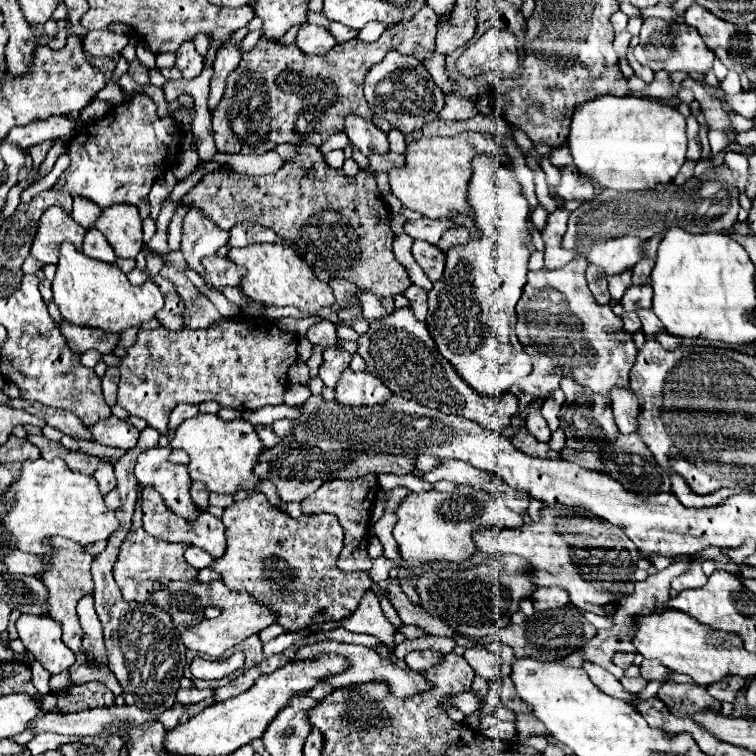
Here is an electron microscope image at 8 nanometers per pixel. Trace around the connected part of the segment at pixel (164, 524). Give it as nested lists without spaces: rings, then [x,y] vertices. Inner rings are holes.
[[[146,486],[142,490],[142,522],[144,522],[144,530],[160,540],[166,540],[166,542],[182,542],[182,544],[188,544],[188,546],[198,546],[202,550],[206,550],[212,558],[218,558],[224,554],[226,550],[226,536],[224,536],[224,524],[220,518],[212,516],[210,512],[204,512],[204,510],[198,510],[198,516],[194,520],[186,520],[178,514],[174,514],[166,504],[164,504],[164,498],[160,496],[158,490],[154,490],[154,486]]]

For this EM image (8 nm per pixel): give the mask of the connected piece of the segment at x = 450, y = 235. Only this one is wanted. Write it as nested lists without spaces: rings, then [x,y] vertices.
[[[452,226],[452,228],[448,228],[448,230],[444,232],[438,248],[440,248],[442,252],[446,252],[446,250],[448,250],[450,246],[454,246],[456,242],[466,242],[468,236],[470,236],[470,234],[468,234],[468,230],[466,230],[464,226]]]

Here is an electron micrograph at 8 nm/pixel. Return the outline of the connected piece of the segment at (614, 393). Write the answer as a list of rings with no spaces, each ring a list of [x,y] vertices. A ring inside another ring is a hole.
[[[614,386],[610,390],[614,420],[624,434],[636,432],[636,416],[638,416],[638,398],[630,388]]]

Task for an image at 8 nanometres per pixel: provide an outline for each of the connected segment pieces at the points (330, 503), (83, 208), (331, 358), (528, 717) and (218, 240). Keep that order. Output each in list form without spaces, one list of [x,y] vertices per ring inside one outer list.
[[[366,474],[356,480],[330,480],[322,484],[314,494],[310,494],[306,500],[302,500],[302,510],[306,514],[320,514],[320,512],[332,512],[338,516],[342,528],[344,528],[344,548],[338,556],[336,566],[344,572],[356,572],[356,570],[370,570],[370,556],[366,552],[368,546],[368,520],[372,512],[372,502],[376,500],[378,484],[376,474]]]
[[[74,198],[74,210],[72,210],[72,218],[84,226],[84,228],[92,228],[94,222],[100,218],[102,208],[98,208],[94,202],[86,200],[86,198]]]
[[[342,348],[326,350],[324,352],[324,362],[320,366],[320,378],[322,378],[324,386],[336,388],[338,376],[342,376],[342,372],[348,368],[350,360],[352,360],[352,354],[342,350]]]
[[[516,714],[516,730],[520,736],[542,736],[546,728],[532,714]]]
[[[194,208],[184,218],[184,238],[182,238],[182,254],[190,268],[198,274],[202,272],[200,260],[204,254],[214,254],[220,246],[228,242],[230,234],[218,228],[202,210]]]

